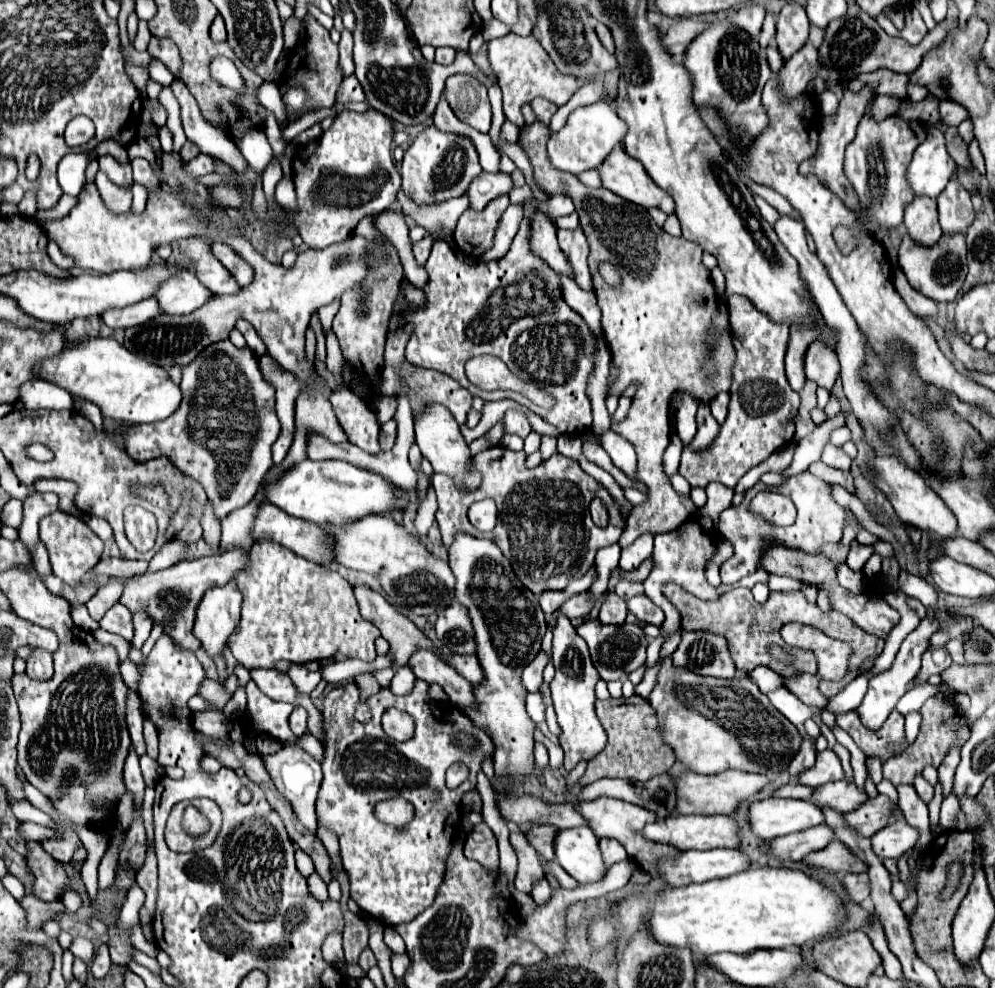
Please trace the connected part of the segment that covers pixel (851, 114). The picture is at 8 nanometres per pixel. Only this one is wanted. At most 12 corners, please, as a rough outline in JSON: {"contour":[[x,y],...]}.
{"contour":[[874,88],[844,92],[836,114],[820,122],[818,152],[799,166],[814,174],[856,216],[846,186],[844,150],[856,138]]}

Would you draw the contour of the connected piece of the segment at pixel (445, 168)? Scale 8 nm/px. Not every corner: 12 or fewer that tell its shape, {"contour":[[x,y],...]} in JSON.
{"contour":[[424,128],[400,176],[418,206],[462,196],[482,172],[464,136]]}

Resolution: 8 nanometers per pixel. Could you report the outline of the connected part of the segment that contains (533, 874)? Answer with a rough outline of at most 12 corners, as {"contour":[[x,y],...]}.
{"contour":[[514,822],[510,844],[518,854],[516,890],[530,894],[544,878],[538,854]]}

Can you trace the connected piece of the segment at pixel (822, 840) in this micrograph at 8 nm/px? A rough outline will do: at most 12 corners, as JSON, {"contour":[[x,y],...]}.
{"contour":[[828,824],[770,842],[778,858],[802,860],[834,840]]}

